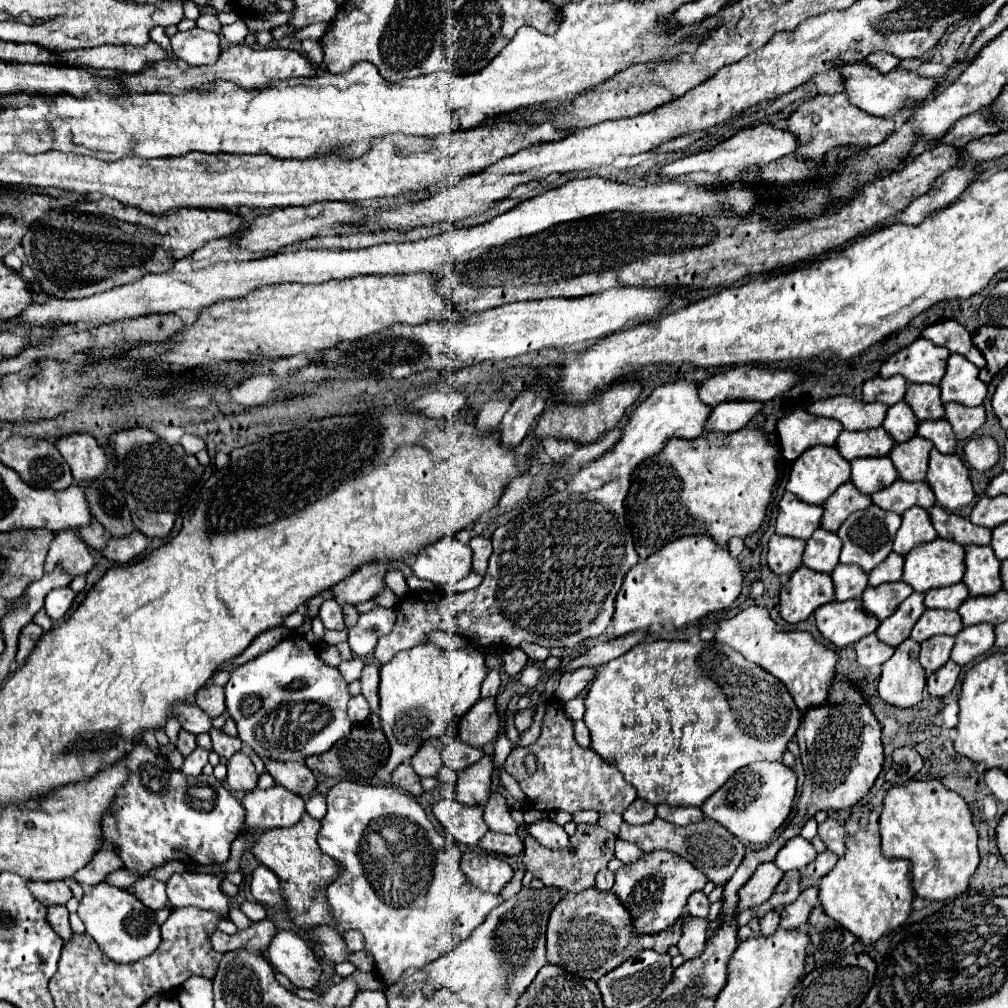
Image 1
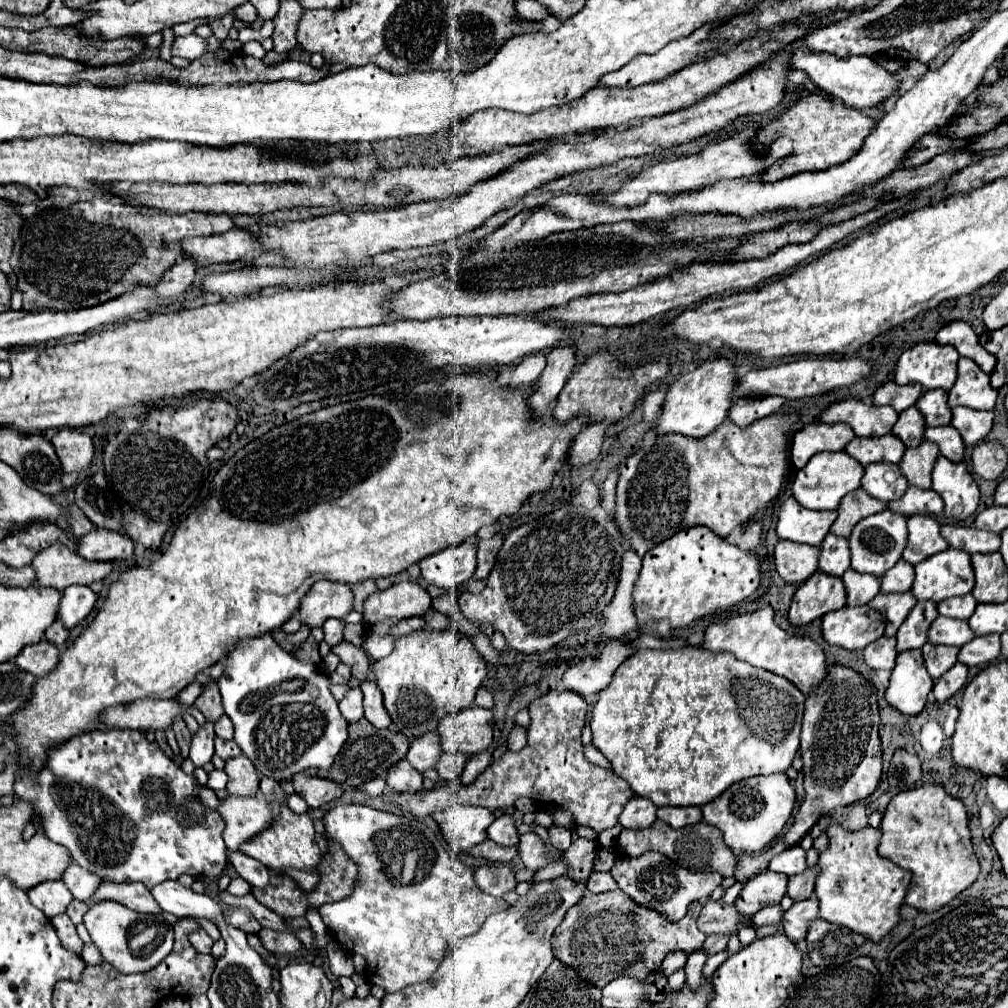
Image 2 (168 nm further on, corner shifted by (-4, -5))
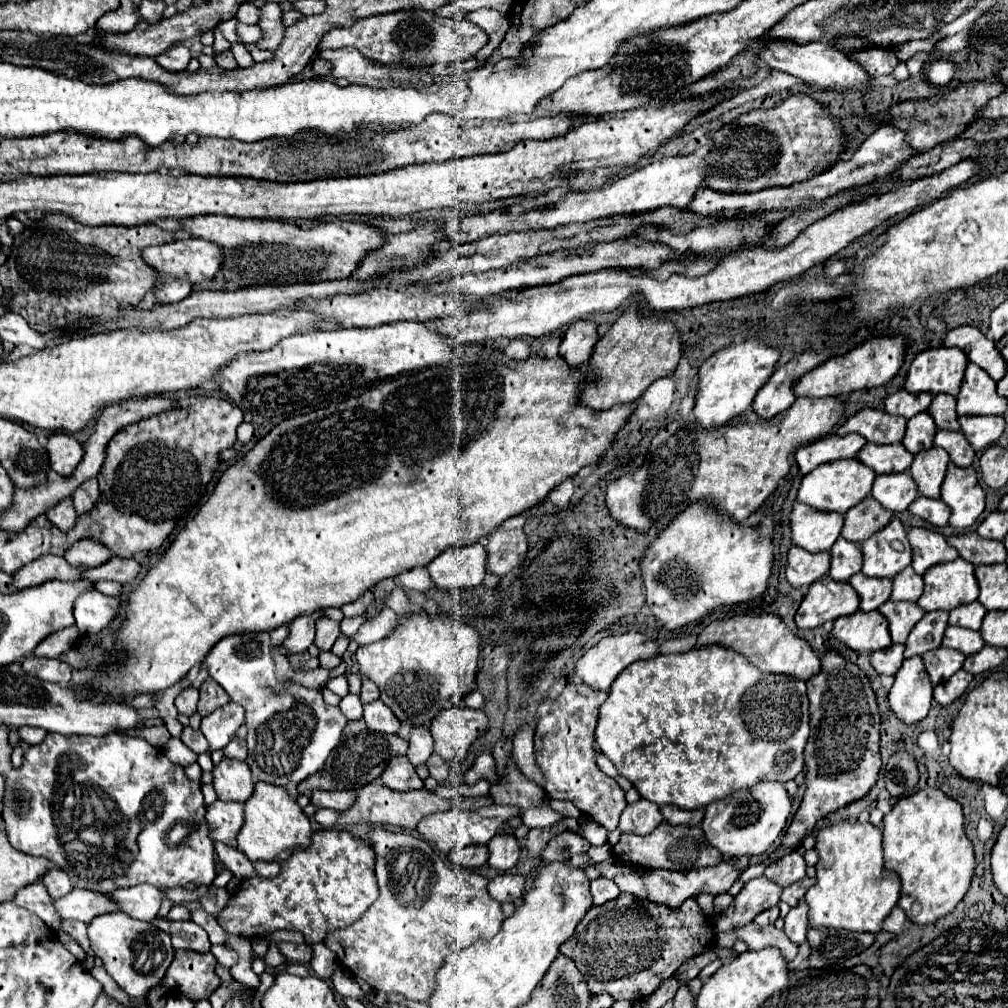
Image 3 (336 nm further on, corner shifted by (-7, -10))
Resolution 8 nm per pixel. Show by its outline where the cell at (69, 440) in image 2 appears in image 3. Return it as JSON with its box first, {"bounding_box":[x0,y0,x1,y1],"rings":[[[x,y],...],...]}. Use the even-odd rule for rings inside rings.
{"bounding_box":[46,434,82,476],"rings":[[[52,434],[46,444],[48,458],[50,458],[50,468],[62,476],[70,476],[78,462],[82,460],[82,446],[76,438],[68,434]]]}

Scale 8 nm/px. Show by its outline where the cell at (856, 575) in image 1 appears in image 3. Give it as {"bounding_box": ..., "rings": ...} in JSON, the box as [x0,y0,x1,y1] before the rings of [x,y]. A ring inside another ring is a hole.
{"bounding_box":[850,572,892,612],"rings":[[[862,572],[850,578],[850,584],[860,596],[860,610],[872,612],[882,606],[892,594],[892,580],[890,578],[870,578]]]}

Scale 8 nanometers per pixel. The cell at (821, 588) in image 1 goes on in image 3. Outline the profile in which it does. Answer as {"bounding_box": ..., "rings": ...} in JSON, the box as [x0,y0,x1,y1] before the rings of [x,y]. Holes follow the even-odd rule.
{"bounding_box":[796,576,860,628],"rings":[[[824,576],[808,588],[796,612],[796,626],[816,628],[828,620],[848,616],[858,608],[860,598],[848,582],[836,582],[830,576]]]}

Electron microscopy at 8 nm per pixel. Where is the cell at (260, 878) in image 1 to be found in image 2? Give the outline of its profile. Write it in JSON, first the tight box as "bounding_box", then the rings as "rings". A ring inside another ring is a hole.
{"bounding_box":[227,851,269,889],"rings":[[[229,851],[227,855],[229,855],[229,861],[233,863],[233,867],[237,869],[237,873],[239,873],[251,887],[255,887],[255,889],[265,889],[265,887],[269,885],[269,869],[267,869],[263,863],[251,859],[251,857],[247,857],[247,855],[243,855],[241,851],[237,851],[237,853]]]}

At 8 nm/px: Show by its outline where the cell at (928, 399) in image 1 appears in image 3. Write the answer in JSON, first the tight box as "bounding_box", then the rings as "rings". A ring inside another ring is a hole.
{"bounding_box":[928,394,960,430],"rings":[[[936,394],[928,414],[934,418],[936,426],[942,430],[960,430],[956,416],[956,398],[950,394]]]}

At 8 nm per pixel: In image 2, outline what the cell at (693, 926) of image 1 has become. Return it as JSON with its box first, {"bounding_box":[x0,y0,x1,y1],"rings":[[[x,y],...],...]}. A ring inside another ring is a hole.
{"bounding_box":[685,949,707,989],"rings":[[[697,949],[695,953],[689,953],[687,957],[687,963],[685,963],[685,973],[687,973],[687,981],[693,989],[699,987],[699,983],[703,981],[703,965],[707,961],[707,953],[705,949]]]}

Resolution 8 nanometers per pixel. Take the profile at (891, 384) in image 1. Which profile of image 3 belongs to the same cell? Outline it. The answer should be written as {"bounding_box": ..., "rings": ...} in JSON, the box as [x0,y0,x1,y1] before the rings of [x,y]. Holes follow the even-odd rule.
{"bounding_box":[884,390,932,420],"rings":[[[898,390],[898,392],[890,394],[884,404],[886,404],[886,412],[896,414],[896,416],[904,416],[908,420],[908,418],[916,416],[918,412],[928,410],[930,402],[932,402],[932,396],[926,392],[910,394],[906,390]]]}

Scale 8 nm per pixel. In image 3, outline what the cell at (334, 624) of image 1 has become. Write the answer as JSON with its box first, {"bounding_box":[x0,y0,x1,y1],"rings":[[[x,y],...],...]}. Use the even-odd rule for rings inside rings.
{"bounding_box":[314,616,340,650],"rings":[[[322,616],[316,622],[316,638],[314,644],[318,646],[318,650],[330,650],[332,644],[336,642],[336,638],[340,636],[340,624]]]}

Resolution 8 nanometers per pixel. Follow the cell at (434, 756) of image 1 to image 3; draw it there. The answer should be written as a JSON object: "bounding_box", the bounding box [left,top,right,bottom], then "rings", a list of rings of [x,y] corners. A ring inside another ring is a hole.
{"bounding_box":[406,726,434,766],"rings":[[[412,726],[410,736],[408,736],[408,752],[406,754],[414,766],[426,764],[426,760],[432,754],[432,746],[434,746],[434,740],[432,740],[430,730],[424,726]]]}

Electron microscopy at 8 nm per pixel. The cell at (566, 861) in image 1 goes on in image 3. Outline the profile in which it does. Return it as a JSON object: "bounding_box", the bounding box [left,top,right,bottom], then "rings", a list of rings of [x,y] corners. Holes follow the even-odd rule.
{"bounding_box":[524,827,553,858],"rings":[[[551,827],[534,828],[534,830],[528,832],[524,846],[526,846],[526,850],[530,852],[532,858],[538,858],[540,852],[542,852],[542,848],[546,846],[546,842],[549,842],[552,837],[553,832]]]}

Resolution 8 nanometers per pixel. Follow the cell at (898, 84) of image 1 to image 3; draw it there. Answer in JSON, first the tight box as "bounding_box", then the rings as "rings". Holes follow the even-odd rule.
{"bounding_box":[760,40,870,90],"rings":[[[768,40],[760,46],[760,60],[764,60],[770,68],[792,74],[806,84],[820,86],[820,88],[852,88],[852,90],[866,90],[870,88],[868,82],[868,72],[858,64],[848,60],[844,52],[838,48],[824,44],[824,42],[806,42],[806,44],[796,44],[790,40]]]}

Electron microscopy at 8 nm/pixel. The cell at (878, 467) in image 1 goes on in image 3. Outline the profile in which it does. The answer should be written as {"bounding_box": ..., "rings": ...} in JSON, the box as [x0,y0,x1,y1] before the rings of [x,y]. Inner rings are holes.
{"bounding_box":[872,472,918,512],"rings":[[[910,472],[890,474],[890,476],[876,476],[872,486],[872,496],[892,512],[904,512],[916,498],[918,486]]]}

